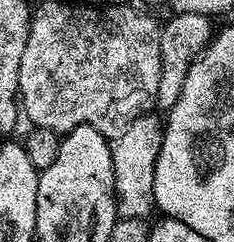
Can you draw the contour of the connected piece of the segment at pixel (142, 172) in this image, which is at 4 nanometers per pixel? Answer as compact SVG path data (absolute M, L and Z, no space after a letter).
M158 113L143 114L128 124L112 143L111 159L113 160L113 176L115 177L115 201L119 218L146 219L150 210L156 209L155 193L153 192L153 172L157 168L157 156L163 143L163 127Z

